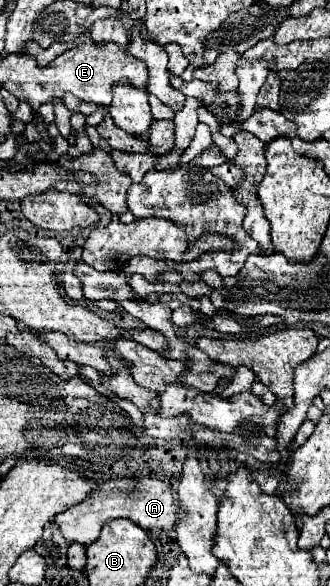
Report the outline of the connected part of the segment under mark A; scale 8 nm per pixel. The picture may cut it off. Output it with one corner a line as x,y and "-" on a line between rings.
130,476
130,478
122,478
122,490
112,490
112,494
98,494
96,492
96,494
88,496
88,500
68,508
66,512
57,514
54,521
60,528
60,534
64,540
88,546
98,538
104,522
108,522
112,518
128,518
148,532
150,530
172,532
182,518
182,510
178,506
178,500
174,498
170,486
164,484
162,480
144,478
144,476

